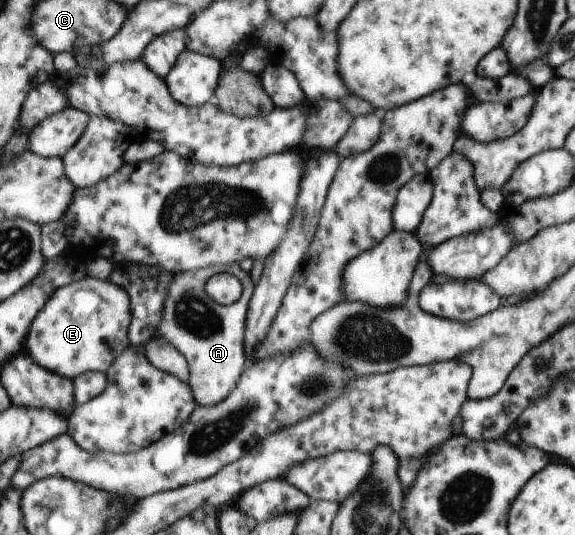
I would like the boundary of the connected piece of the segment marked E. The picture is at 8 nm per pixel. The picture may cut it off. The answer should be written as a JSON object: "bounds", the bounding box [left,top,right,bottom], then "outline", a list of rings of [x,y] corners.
{"bounds":[24,276,131,380],"outline":[[[86,276],[51,294],[42,310],[31,322],[24,342],[24,351],[38,366],[67,379],[74,380],[78,375],[88,371],[106,373],[114,359],[117,359],[131,344],[128,338],[131,316],[128,293],[121,286],[115,285],[110,280],[103,281]]]}

